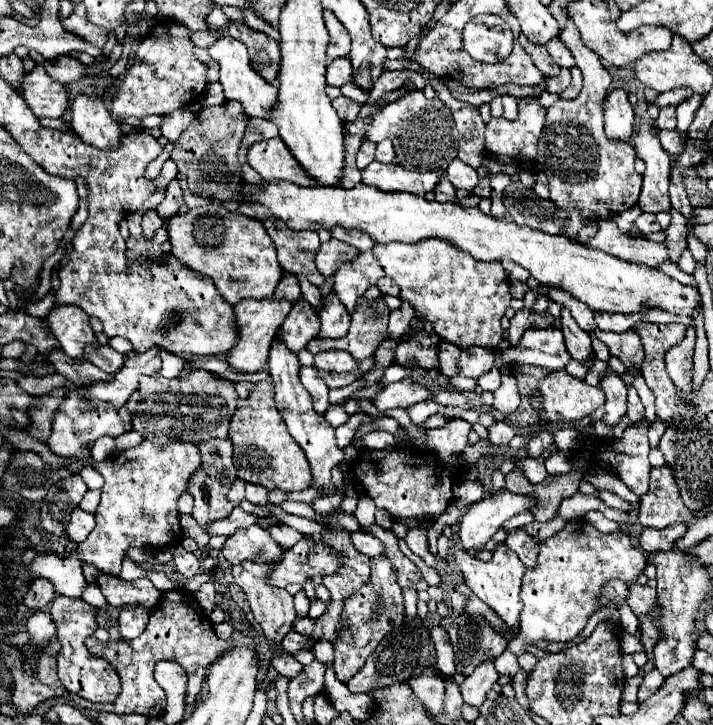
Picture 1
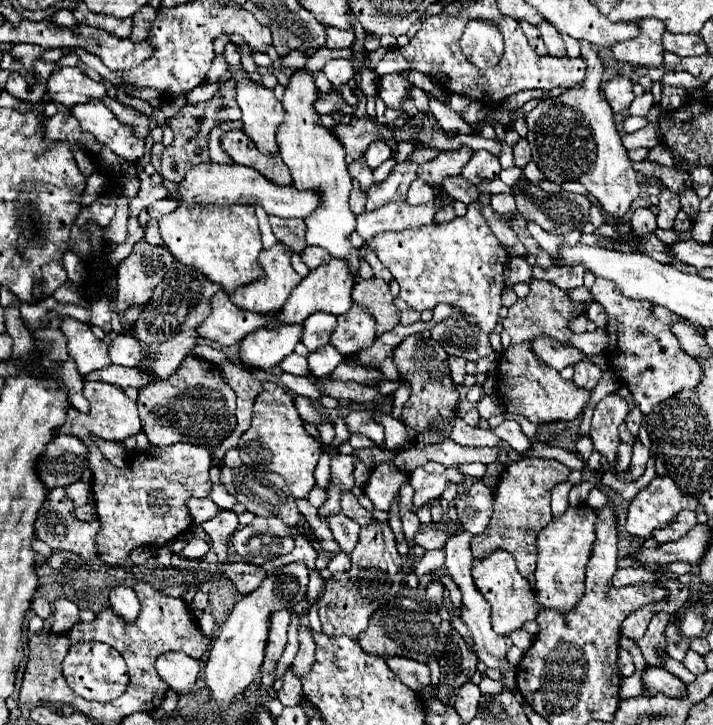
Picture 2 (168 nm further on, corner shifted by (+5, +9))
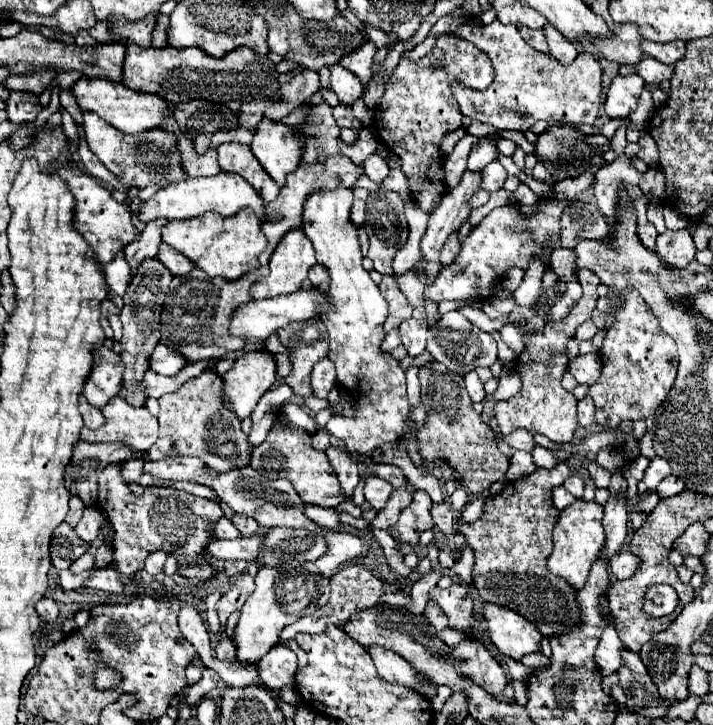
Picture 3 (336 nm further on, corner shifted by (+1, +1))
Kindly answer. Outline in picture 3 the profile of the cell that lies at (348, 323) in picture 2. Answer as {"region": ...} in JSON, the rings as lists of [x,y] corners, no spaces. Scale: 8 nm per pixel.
{"region":[[[338,187],[334,191],[312,193],[304,205],[302,229],[314,245],[318,263],[326,267],[330,275],[330,289],[326,293],[330,307],[326,307],[320,315],[330,335],[330,349],[326,357],[336,367],[338,385],[342,385],[356,403],[354,417],[332,419],[326,427],[330,435],[346,443],[346,451],[350,455],[372,457],[378,447],[402,439],[402,427],[410,411],[410,403],[406,375],[400,361],[380,347],[386,337],[382,325],[388,317],[388,303],[378,285],[370,279],[370,273],[362,267],[362,251],[356,227],[350,223],[350,207],[352,189]]]}

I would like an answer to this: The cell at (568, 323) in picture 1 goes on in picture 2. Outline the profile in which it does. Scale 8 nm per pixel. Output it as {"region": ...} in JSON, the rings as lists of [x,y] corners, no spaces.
{"region":[[[584,355],[584,359],[580,359],[580,363],[576,363],[576,367],[574,367],[574,379],[572,381],[576,381],[576,385],[580,385],[580,387],[594,389],[600,375],[602,375],[600,367],[588,355]]]}

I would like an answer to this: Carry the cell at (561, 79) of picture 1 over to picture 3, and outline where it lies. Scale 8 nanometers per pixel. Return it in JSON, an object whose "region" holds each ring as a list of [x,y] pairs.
{"region":[[[470,19],[458,29],[456,35],[488,53],[496,71],[492,85],[484,91],[468,89],[462,83],[452,83],[462,115],[480,123],[490,123],[500,131],[520,133],[528,133],[538,119],[548,123],[594,125],[600,109],[602,67],[592,53],[582,51],[572,65],[562,65],[552,59],[552,55],[532,49],[522,39],[516,25],[502,25],[498,19],[494,19],[490,25],[482,25],[480,19]]]}

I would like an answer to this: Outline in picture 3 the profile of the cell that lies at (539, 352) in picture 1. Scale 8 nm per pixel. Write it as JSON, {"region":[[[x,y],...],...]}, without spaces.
{"region":[[[598,353],[592,355],[578,355],[570,365],[568,371],[574,375],[574,379],[582,385],[594,385],[600,379],[602,373],[602,359]]]}

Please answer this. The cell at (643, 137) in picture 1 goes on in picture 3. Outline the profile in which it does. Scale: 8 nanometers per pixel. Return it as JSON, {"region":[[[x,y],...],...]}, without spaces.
{"region":[[[666,231],[656,239],[656,255],[668,269],[684,269],[696,259],[696,245],[690,231]]]}

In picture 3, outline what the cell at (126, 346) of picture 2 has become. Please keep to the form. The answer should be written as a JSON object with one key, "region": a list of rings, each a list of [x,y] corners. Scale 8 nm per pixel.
{"region":[[[158,343],[154,349],[154,355],[150,357],[150,369],[160,373],[160,375],[178,375],[182,367],[186,367],[188,363],[184,363],[182,355],[176,355],[176,351],[172,351],[168,345]]]}

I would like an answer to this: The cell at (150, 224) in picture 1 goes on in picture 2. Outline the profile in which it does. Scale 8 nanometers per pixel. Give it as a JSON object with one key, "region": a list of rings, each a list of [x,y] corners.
{"region":[[[150,219],[148,225],[146,225],[146,237],[144,237],[148,243],[156,245],[156,243],[162,243],[160,239],[160,233],[158,233],[158,221],[156,219]]]}

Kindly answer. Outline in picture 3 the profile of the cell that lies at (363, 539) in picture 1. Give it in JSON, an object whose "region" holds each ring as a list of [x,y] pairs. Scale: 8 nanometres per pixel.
{"region":[[[304,503],[304,515],[314,521],[320,527],[330,527],[336,529],[340,525],[340,519],[334,509],[324,509],[324,507],[312,507],[310,503]]]}

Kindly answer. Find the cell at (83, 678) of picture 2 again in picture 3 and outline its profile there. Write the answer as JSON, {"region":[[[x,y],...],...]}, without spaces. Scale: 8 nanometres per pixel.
{"region":[[[100,667],[100,671],[96,671],[96,687],[100,689],[114,687],[118,681],[120,681],[120,675],[110,667]]]}

